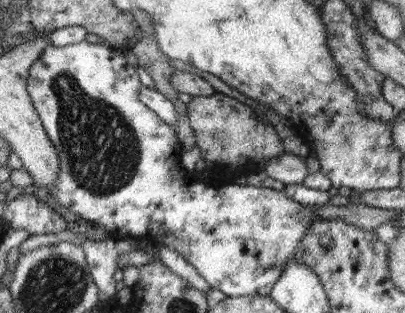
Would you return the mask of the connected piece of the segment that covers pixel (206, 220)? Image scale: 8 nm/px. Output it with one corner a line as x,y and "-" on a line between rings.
81,41
75,44
70,44
67,46
51,46
44,48
43,52
40,54
41,57
39,57
34,63
33,66
31,66
28,77
27,77
27,93
29,94
29,97
31,99
31,102
33,103
33,106
36,108
37,114
39,115
39,118
41,119
41,122
43,123
45,132
47,133
47,136
51,139
51,142
53,143
53,146
55,147
55,150
57,151
57,158
59,161
59,172
57,175
57,180
54,182
54,185
50,188
50,196
49,200
45,201
47,205
53,207
53,201
58,204
59,209
55,209
57,213
75,213
79,215
80,217
85,218
85,220
88,220
89,222
92,222
93,224
101,225
103,228
107,229
107,232
111,232
114,237
124,237
124,238
137,238
137,239
148,239
156,242
162,242
162,246
168,246
169,248
173,248
173,250
177,250
177,252
191,264
191,266
195,267
195,270
209,283
209,286
212,289
216,289
217,291
223,292
227,297
249,297
249,296
268,296
273,289
273,286
275,285
275,282
278,281
278,278
280,277
280,274
283,272
284,266
288,263
288,260
293,258
295,249
297,248
297,245
300,245
300,242
302,241
302,238
305,236
306,228
309,225
312,225
312,222
315,219
323,219
320,218
318,214
314,213
314,210
309,205
303,205
300,202
297,202
295,199
289,198
286,195
286,192
273,190
272,188
265,188
263,186
241,186
238,184
221,184
219,186
213,185
209,182
206,182
202,187
191,187
187,186
187,177
183,176
183,174
179,174
180,169
180,154
183,152
184,146
179,142
178,139
178,132
177,127
175,126
169,126
166,122
163,122
158,116
156,112
153,112
152,110
149,110
140,100
139,100
139,91
142,88
141,81
139,78
139,75
136,71
136,66
133,66
129,63
127,63
127,60
125,59
125,50
116,49
114,47
109,47
106,45
101,44
92,44
88,41

